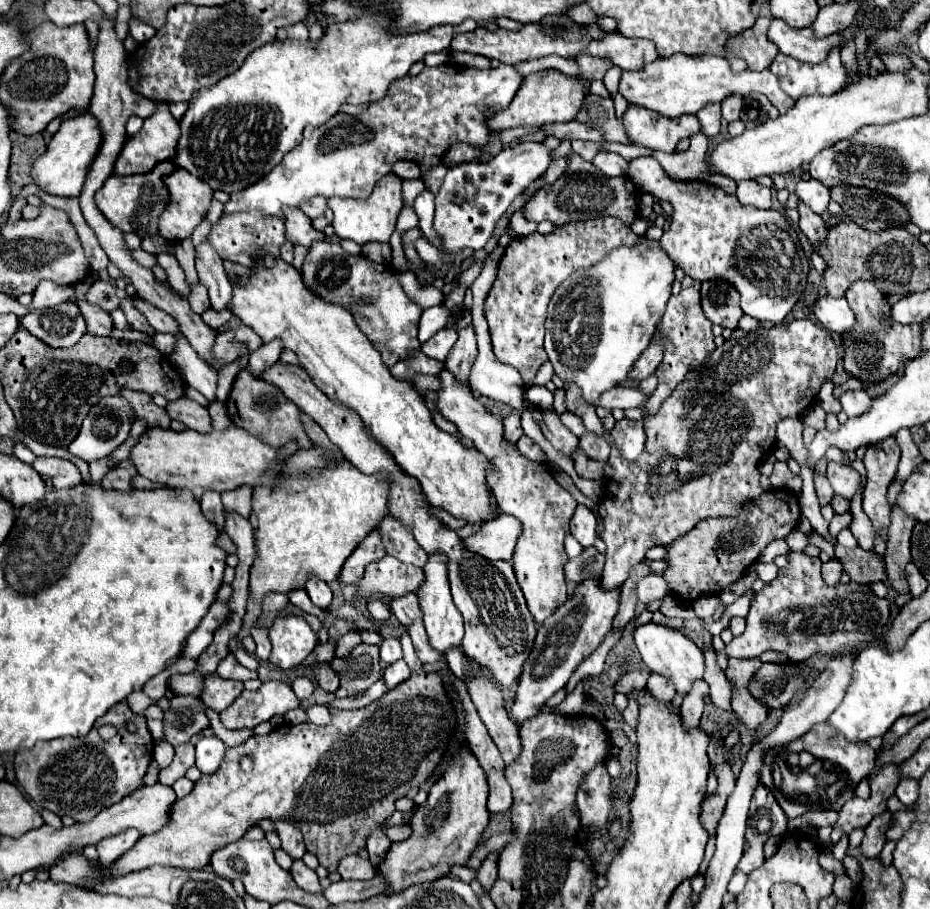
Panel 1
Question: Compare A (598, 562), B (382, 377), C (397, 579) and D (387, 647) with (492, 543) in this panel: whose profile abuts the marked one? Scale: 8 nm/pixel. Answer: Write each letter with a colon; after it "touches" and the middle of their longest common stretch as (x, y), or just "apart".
A: apart
B: touches (491, 519)
C: apart
D: apart

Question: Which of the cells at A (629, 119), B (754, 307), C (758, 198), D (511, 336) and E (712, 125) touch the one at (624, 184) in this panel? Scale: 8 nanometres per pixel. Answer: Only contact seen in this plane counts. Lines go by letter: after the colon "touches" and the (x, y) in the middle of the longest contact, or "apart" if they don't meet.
A: apart
B: touches (633, 182)
C: apart
D: touches (598, 218)
E: apart

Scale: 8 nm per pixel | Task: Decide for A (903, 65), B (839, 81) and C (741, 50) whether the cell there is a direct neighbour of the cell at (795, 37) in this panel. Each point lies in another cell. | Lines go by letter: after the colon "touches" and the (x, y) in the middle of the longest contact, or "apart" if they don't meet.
A: apart
B: touches (808, 61)
C: touches (768, 38)

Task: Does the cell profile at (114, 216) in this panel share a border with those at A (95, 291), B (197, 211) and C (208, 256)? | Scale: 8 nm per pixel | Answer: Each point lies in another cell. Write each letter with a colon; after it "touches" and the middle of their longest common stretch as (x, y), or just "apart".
A: apart
B: touches (170, 198)
C: apart

